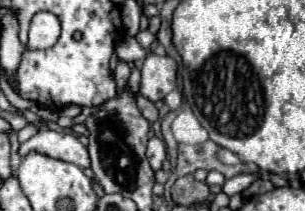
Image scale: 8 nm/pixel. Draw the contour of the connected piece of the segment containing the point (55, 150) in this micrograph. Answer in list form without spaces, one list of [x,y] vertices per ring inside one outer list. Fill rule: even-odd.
[[[39,130],[33,138],[23,142],[19,146],[19,154],[27,156],[31,150],[41,152],[51,158],[59,158],[71,164],[77,164],[81,168],[89,168],[89,152],[87,148],[67,132],[53,132],[53,130]]]

